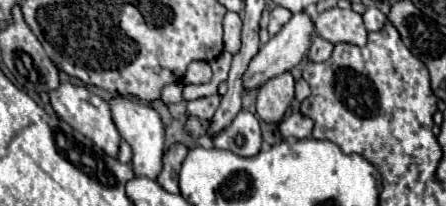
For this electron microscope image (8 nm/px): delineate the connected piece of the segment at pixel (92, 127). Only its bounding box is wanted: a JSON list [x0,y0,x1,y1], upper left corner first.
[49,82,121,158]

